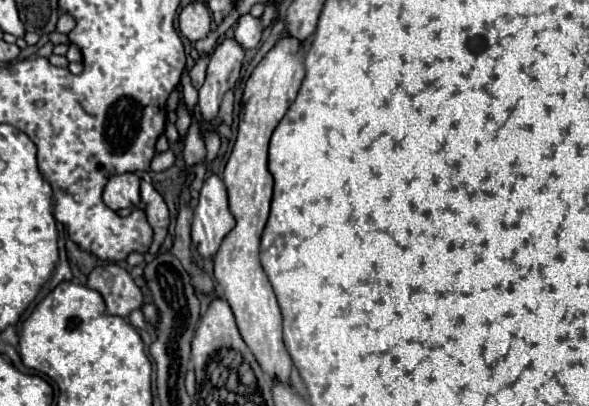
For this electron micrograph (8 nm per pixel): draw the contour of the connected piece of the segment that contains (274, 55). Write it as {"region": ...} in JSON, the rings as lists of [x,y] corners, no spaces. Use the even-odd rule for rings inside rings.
{"region":[[[284,33],[274,47],[262,57],[262,61],[254,67],[252,75],[246,81],[244,97],[248,97],[242,105],[242,115],[238,121],[238,135],[230,159],[224,167],[224,185],[228,189],[230,211],[236,219],[234,229],[224,237],[218,253],[214,255],[214,277],[222,297],[232,307],[242,339],[248,343],[260,367],[270,375],[284,383],[290,379],[292,361],[282,341],[282,315],[272,291],[272,285],[260,265],[258,249],[260,235],[268,221],[270,201],[272,201],[272,175],[268,173],[268,143],[272,131],[278,121],[284,117],[288,107],[298,95],[300,83],[304,79],[304,53],[306,41],[298,41]]]}

